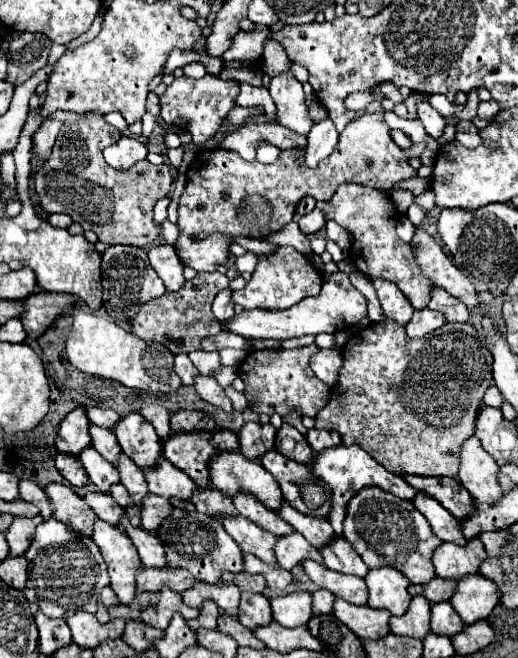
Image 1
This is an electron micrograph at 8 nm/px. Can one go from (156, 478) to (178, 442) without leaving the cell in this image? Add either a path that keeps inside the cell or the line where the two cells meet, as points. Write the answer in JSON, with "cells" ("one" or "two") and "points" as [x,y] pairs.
{"cells":"two","points":[[162,456],[175,465],[177,469],[181,469],[183,473],[186,473],[195,482],[197,487]]}

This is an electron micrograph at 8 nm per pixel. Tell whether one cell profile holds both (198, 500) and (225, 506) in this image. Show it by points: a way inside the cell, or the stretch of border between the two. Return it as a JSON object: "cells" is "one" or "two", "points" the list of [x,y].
{"cells":"one","points":[[204,495]]}

